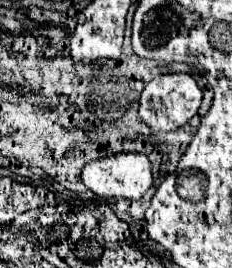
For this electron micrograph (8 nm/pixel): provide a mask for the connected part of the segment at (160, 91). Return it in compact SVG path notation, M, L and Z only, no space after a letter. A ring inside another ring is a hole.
M164 73L146 83L142 95L140 95L140 107L138 117L142 123L146 123L152 131L176 131L178 127L186 125L196 113L202 103L202 91L188 73Z

